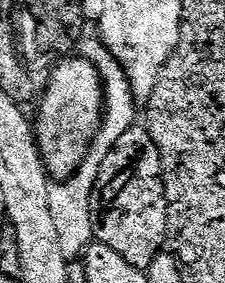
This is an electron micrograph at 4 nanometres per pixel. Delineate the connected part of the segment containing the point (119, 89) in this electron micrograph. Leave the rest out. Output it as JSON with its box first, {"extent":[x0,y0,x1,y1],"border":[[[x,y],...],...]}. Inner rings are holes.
{"extent":[49,39,139,259],"border":[[[99,39],[82,40],[79,45],[80,56],[90,61],[101,76],[101,84],[105,91],[103,102],[103,116],[101,128],[95,138],[96,147],[90,148],[85,161],[66,181],[58,181],[50,184],[49,202],[51,203],[51,219],[55,219],[55,232],[59,235],[59,247],[67,259],[80,258],[90,245],[94,244],[92,229],[92,213],[95,210],[93,204],[93,188],[99,184],[101,165],[107,159],[110,151],[119,143],[119,139],[127,134],[127,131],[136,126],[139,121],[139,109],[137,113],[137,101],[133,98],[135,86],[127,79],[123,67],[111,55],[111,51]],[[97,148],[101,149],[97,149]]]}

